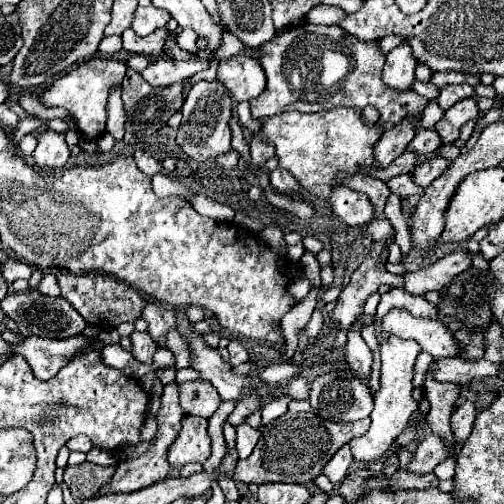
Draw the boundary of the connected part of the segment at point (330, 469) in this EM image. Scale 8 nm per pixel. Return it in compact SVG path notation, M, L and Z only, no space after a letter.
M344 445L344 447L340 447L340 449L336 451L336 455L326 463L324 473L328 475L328 479L330 479L334 485L338 485L338 483L346 477L346 471L348 471L350 463L352 463L352 453L350 453L350 447Z

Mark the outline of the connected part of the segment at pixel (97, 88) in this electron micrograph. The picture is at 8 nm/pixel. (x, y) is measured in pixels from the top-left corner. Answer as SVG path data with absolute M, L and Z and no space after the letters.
M92 57L88 61L78 63L74 69L66 71L64 75L58 75L50 87L38 93L38 99L44 107L62 107L70 111L80 137L88 141L98 141L106 133L108 91L112 85L122 83L124 73L126 73L126 65L122 61L110 57Z

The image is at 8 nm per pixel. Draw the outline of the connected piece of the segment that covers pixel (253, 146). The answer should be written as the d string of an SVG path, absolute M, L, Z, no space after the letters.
M258 135L252 137L250 143L250 165L252 167L264 167L264 163L274 157L274 147L270 143L264 143Z

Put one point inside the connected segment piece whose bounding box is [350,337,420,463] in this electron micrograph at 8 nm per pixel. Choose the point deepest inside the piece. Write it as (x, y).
(393, 404)

